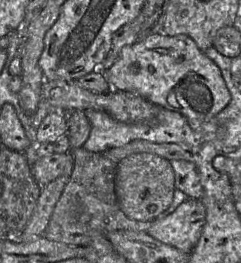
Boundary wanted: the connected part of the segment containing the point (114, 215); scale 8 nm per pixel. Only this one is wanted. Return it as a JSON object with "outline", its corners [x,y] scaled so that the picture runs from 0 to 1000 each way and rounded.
{"outline":[[[344,555],[286,578],[307,601],[307,635],[178,897],[290,935],[361,935],[378,913],[378,871],[427,890],[481,875],[610,882],[631,840],[539,833],[498,795],[477,734],[490,620],[448,605],[432,582],[373,578]]]}

